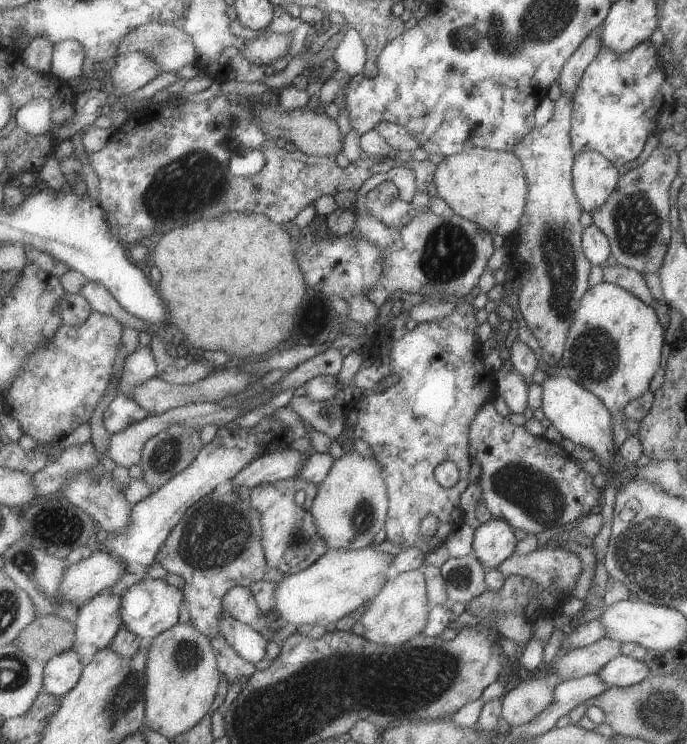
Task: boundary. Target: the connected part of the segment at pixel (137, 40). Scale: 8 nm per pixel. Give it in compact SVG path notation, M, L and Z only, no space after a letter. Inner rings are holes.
M160 21L144 24L126 34L119 52L146 52L160 64L162 72L173 73L195 64L200 56L194 38L186 29Z

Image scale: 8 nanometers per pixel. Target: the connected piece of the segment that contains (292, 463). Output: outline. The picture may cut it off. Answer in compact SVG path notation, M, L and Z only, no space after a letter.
M284 449L276 453L266 454L252 462L232 481L232 490L250 488L254 490L266 482L276 483L280 480L296 479L306 468L310 452L300 452L296 449Z

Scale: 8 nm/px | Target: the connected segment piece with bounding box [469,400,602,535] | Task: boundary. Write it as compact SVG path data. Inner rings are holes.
M494 400L484 402L470 424L469 449L470 456L476 458L482 467L478 479L482 486L482 500L490 509L493 518L504 518L516 530L524 530L527 534L540 534L547 528L559 527L584 518L602 500L600 489L592 482L593 476L578 468L577 459L561 444L546 437L533 436L525 427L515 426L508 417L502 417L496 411Z

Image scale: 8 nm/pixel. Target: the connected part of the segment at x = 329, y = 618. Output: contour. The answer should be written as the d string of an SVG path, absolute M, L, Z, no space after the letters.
M374 545L357 551L331 550L309 569L290 574L276 583L277 589L272 598L276 604L271 606L271 610L283 623L297 626L328 626L332 622L338 622L362 608L368 600L374 602L378 598L395 572L394 558L389 553L378 552Z

